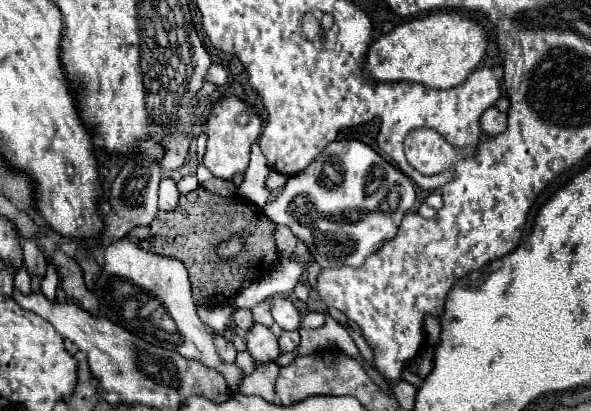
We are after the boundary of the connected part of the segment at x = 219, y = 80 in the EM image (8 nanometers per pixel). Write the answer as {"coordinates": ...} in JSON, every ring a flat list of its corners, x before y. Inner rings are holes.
{"coordinates":[[212,65,212,69,208,71,208,77,206,77,206,79,212,81,212,83,216,83,218,87,222,87,222,85,226,85,226,81,228,81,228,73,224,71,222,65]]}

